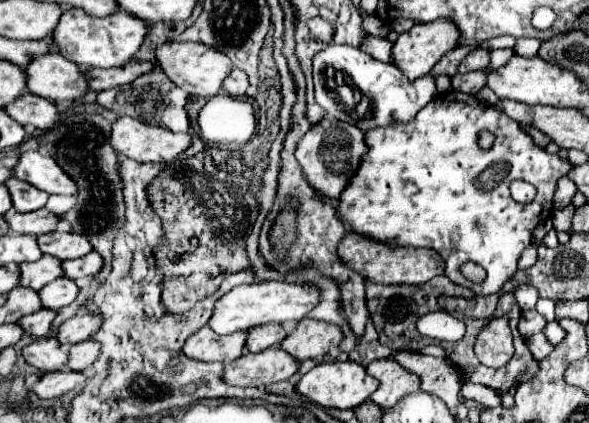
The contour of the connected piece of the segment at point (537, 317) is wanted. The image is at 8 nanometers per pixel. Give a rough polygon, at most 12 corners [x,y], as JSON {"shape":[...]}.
{"shape":[[529,310],[521,314],[518,330],[527,340],[545,328],[547,320]]}

